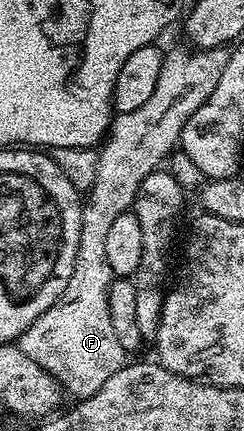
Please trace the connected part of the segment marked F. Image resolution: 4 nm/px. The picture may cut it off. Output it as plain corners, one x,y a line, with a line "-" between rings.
168,48
163,55
161,76
157,79
153,95
149,95
148,101
137,107
137,111
114,114
111,127
98,150
95,178
83,201
81,235
73,275
69,275
69,283
65,283
65,291
53,307
42,313
17,342
19,349
25,351
33,363
53,375
68,398
93,396
101,391
105,379
109,379
109,375
125,363
123,348
121,343
117,343
113,322
109,319
109,287
113,274
105,246
113,222
134,206
139,188
147,176
156,172
162,166
159,164
162,161
164,164
176,152
189,115
193,115
193,111
197,111
197,107
213,95
213,87
221,83
221,71
225,71
228,50
187,49

